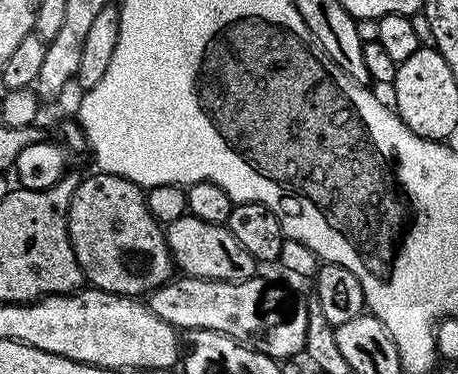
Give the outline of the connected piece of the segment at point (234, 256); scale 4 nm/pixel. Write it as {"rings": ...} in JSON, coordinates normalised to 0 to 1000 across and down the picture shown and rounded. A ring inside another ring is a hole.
{"rings":[[[406,575],[382,586],[360,612],[360,647],[369,652],[380,711],[406,741],[432,741],[445,751],[537,751],[566,719],[566,701],[539,682],[522,639],[513,639],[491,602]]]}

